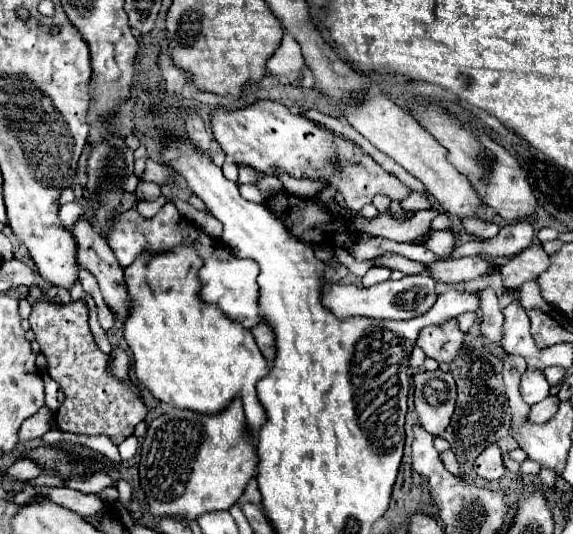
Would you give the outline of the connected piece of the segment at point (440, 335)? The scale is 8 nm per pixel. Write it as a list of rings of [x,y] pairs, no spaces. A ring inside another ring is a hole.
[[[451,320],[449,324],[437,328],[423,328],[421,336],[417,338],[417,346],[433,360],[453,362],[459,352],[463,350],[463,332],[457,328],[457,322]]]

